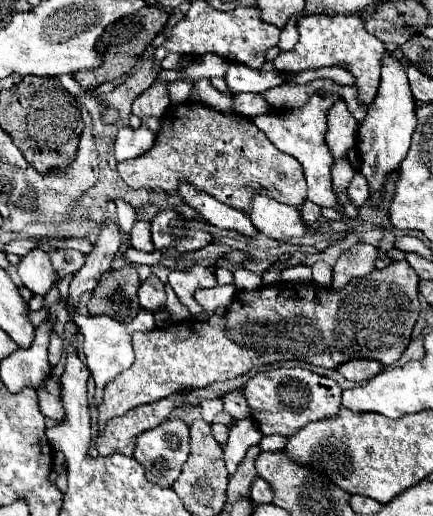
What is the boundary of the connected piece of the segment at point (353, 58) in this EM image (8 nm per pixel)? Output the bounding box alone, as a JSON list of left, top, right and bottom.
[274,16,382,105]

